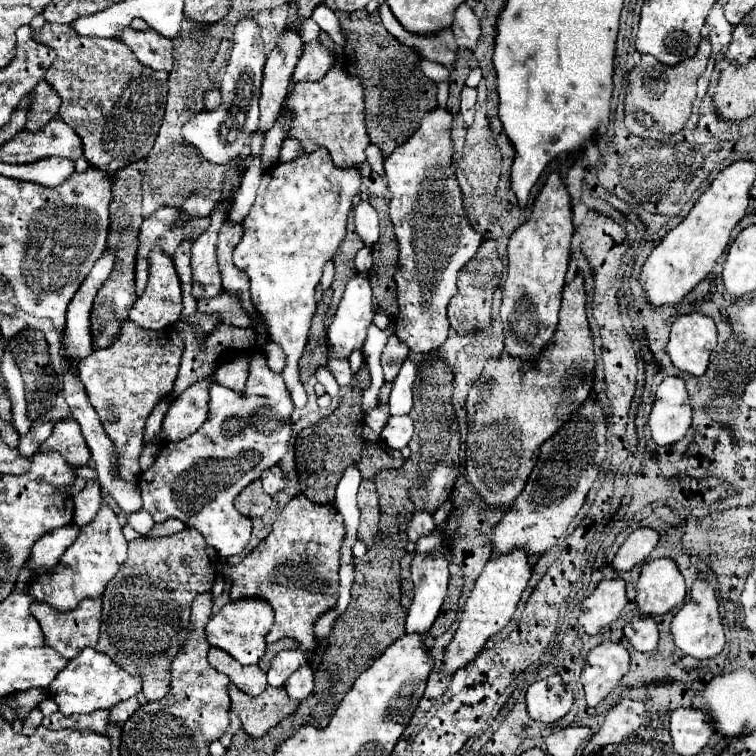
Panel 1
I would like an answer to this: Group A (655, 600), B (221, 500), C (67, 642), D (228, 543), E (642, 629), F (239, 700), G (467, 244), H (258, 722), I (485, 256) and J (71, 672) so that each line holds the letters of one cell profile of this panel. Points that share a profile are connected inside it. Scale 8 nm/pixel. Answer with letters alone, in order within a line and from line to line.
A
B D
C
E
F H
G
I
J

